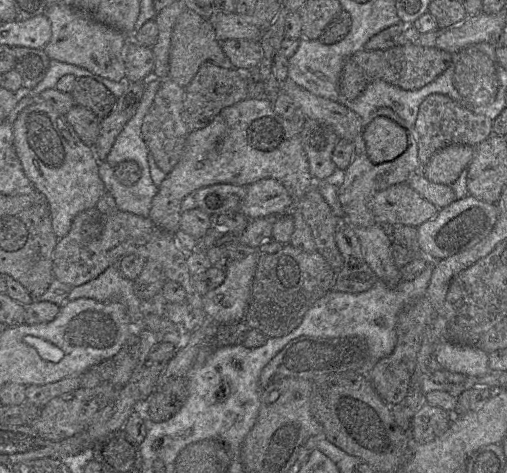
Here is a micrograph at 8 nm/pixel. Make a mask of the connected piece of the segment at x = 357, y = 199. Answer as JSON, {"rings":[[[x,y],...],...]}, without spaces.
{"rings":[[[382,107],[381,111],[370,116],[367,123],[379,116],[388,117],[405,130],[408,137],[408,146],[396,159],[381,164],[374,164],[367,156],[367,149],[365,149],[362,138],[353,140],[354,150],[352,161],[344,172],[337,169],[335,184],[338,187],[338,199],[343,210],[343,218],[354,229],[366,228],[378,223],[371,210],[372,198],[377,192],[395,184],[407,183],[409,178],[421,169],[414,125],[407,123],[389,107]]]}

